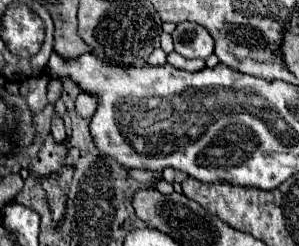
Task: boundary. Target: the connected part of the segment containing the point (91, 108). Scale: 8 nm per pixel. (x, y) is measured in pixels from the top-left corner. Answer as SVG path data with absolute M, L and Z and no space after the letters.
M81 93L75 100L75 111L83 118L91 118L97 109L98 101L96 97Z

